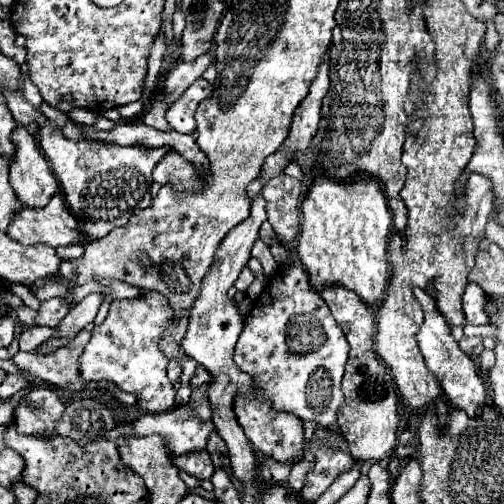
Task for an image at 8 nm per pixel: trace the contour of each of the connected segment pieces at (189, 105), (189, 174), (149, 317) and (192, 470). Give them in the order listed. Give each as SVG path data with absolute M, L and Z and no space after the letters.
M196 80L190 88L184 90L184 94L180 96L180 100L176 100L168 112L166 112L166 122L180 134L192 134L196 130L196 122L194 122L194 112L198 108L198 104L210 96L212 86L206 80Z
M170 150L160 164L154 168L154 182L170 184L177 194L202 192L202 178L194 170L188 160L182 160L178 152Z
M146 292L132 300L110 304L106 320L92 330L92 340L80 356L80 374L84 380L108 380L120 390L138 394L138 406L150 414L174 408L172 382L166 376L168 358L158 350L158 340L172 318L172 306L160 292Z
M192 450L180 454L174 458L174 464L200 480L210 480L210 454L206 450Z

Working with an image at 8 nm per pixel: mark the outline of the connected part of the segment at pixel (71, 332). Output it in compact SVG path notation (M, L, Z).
M90 294L84 300L80 300L78 304L74 304L70 308L70 312L66 314L66 318L56 326L56 336L52 338L74 338L80 330L84 330L86 324L94 322L98 308L102 304L102 296L100 294Z

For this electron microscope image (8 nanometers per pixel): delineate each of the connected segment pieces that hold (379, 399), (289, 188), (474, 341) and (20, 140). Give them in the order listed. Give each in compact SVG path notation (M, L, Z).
M330 286L324 288L322 298L332 310L338 326L344 330L344 336L350 344L346 372L342 380L342 392L346 396L344 406L338 412L338 426L348 440L348 448L354 460L382 460L394 450L396 432L398 432L398 394L392 376L382 366L378 354L374 352L374 316L370 306L366 306L358 294L342 288Z
M278 174L268 180L262 188L266 200L268 222L278 234L278 238L292 242L298 236L300 226L300 202L302 202L302 182L286 174Z
M480 336L465 337L459 346L461 350L474 361L476 367L480 369L478 357L485 349L483 346L483 338Z
M24 126L14 130L12 140L16 156L10 164L10 184L26 208L44 208L58 192L58 182L50 164L40 154L34 136Z

